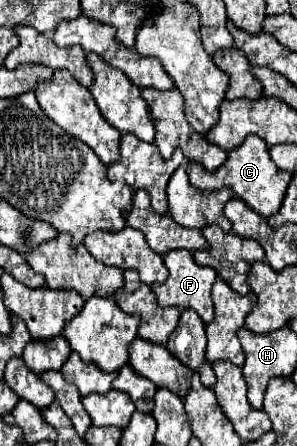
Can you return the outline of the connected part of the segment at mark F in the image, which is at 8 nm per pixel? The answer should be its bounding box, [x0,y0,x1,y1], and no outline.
[151,249,217,325]

